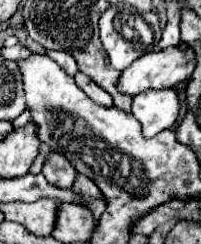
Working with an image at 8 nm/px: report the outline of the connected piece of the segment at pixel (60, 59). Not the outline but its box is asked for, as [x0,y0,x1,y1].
[45,50,77,75]

